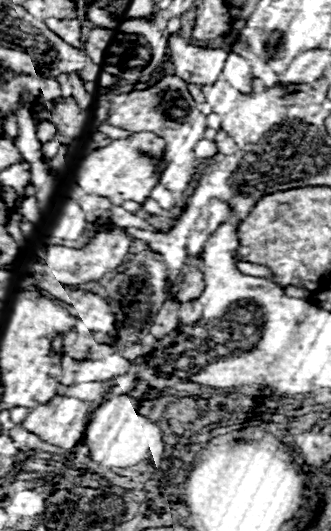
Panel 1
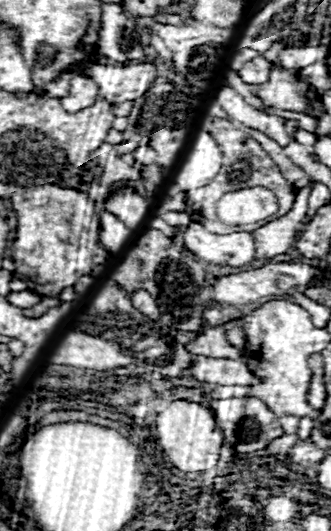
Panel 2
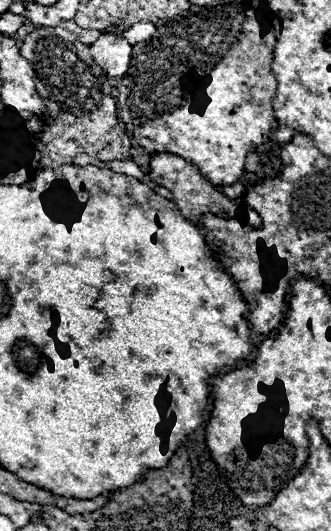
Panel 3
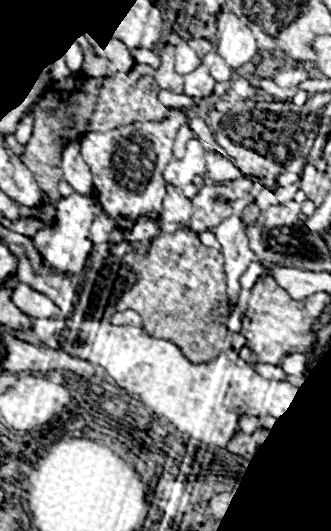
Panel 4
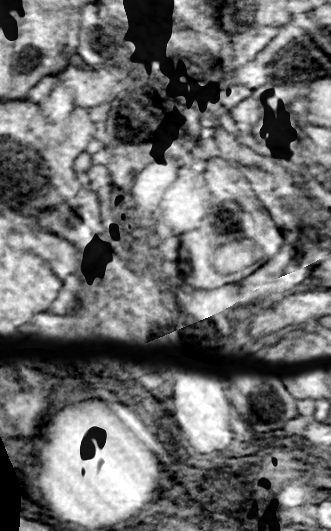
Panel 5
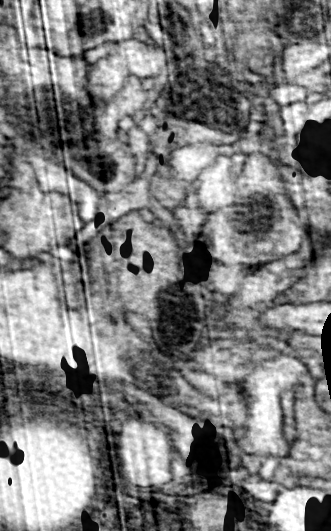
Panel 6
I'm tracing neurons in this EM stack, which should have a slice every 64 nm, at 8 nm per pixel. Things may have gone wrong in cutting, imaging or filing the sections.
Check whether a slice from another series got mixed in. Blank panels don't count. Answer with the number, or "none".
3

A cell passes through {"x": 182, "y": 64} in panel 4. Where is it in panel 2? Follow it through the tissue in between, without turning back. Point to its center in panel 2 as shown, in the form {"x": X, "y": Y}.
{"x": 293, "y": 58}

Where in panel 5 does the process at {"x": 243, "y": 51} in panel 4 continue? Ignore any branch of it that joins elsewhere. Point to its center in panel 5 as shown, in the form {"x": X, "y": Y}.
{"x": 246, "y": 45}

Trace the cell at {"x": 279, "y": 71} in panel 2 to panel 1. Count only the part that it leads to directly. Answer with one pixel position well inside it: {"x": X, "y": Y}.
{"x": 67, "y": 120}

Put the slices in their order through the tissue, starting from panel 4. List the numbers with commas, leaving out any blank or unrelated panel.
4, 6, 5, 2, 1

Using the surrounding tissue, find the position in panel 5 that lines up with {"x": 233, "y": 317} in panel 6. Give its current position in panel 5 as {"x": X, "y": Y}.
{"x": 258, "y": 325}

